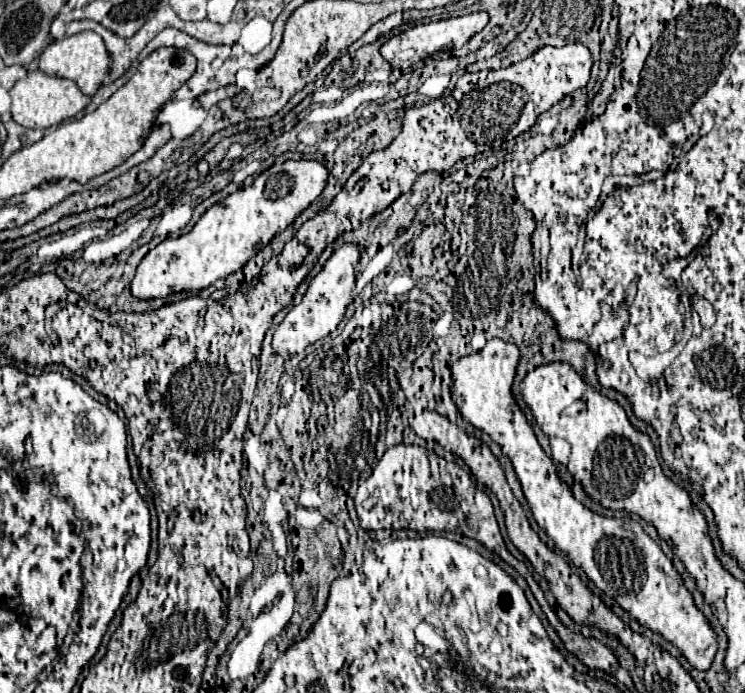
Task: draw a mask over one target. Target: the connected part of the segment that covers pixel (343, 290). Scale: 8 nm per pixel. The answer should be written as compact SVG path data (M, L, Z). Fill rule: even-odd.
M344 243L338 247L330 259L324 263L322 271L308 283L306 293L302 295L302 301L286 313L284 321L276 327L272 337L272 351L284 359L290 359L298 353L302 353L308 345L316 343L318 339L324 339L328 333L332 333L338 323L344 317L346 307L352 303L352 291L356 281L356 263L362 257L364 247L358 243Z

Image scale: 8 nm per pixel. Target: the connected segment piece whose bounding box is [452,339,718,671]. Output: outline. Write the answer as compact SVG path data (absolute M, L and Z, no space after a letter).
M490 339L486 347L478 353L472 353L468 357L462 357L454 363L452 367L452 379L454 379L454 389L452 389L452 399L456 401L462 417L472 423L476 429L488 433L506 453L506 457L512 461L514 471L520 479L522 491L526 495L526 501L532 509L532 515L536 523L546 531L546 535L556 543L556 547L574 561L574 565L582 567L584 573L596 583L598 589L602 589L608 597L612 597L624 611L628 611L640 625L650 627L652 631L664 635L670 643L674 643L682 655L690 661L690 665L698 671L708 671L714 655L718 651L718 635L712 629L712 625L706 621L704 613L696 607L692 593L684 587L682 577L674 569L672 561L662 553L660 545L648 537L648 533L640 527L638 521L630 517L604 517L582 505L574 495L568 483L564 483L556 471L556 465L552 459L544 453L540 447L526 415L522 409L516 405L514 395L512 395L512 383L516 377L516 367L520 361L520 349L514 343L506 343L502 339Z

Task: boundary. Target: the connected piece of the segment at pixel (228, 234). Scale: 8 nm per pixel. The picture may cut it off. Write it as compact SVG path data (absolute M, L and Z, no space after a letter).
M284 161L280 165L272 165L264 173L260 173L254 183L246 189L240 189L226 199L212 205L194 225L194 229L178 239L166 239L160 245L156 245L148 255L140 261L136 275L132 279L132 295L136 299L154 299L154 297L166 297L172 291L202 291L208 285L212 285L220 277L228 277L230 273L238 271L246 265L248 259L252 259L258 251L258 247L264 243L270 243L270 239L278 233L282 233L326 187L330 177L330 169L322 165L320 161Z

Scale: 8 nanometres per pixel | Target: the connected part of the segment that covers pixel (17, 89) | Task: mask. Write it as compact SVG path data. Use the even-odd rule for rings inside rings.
M42 71L28 73L24 79L16 81L16 85L10 89L10 97L12 97L12 119L28 129L48 129L52 125L58 125L64 119L70 119L76 113L80 113L90 103L90 97L86 97L74 81L52 77Z

